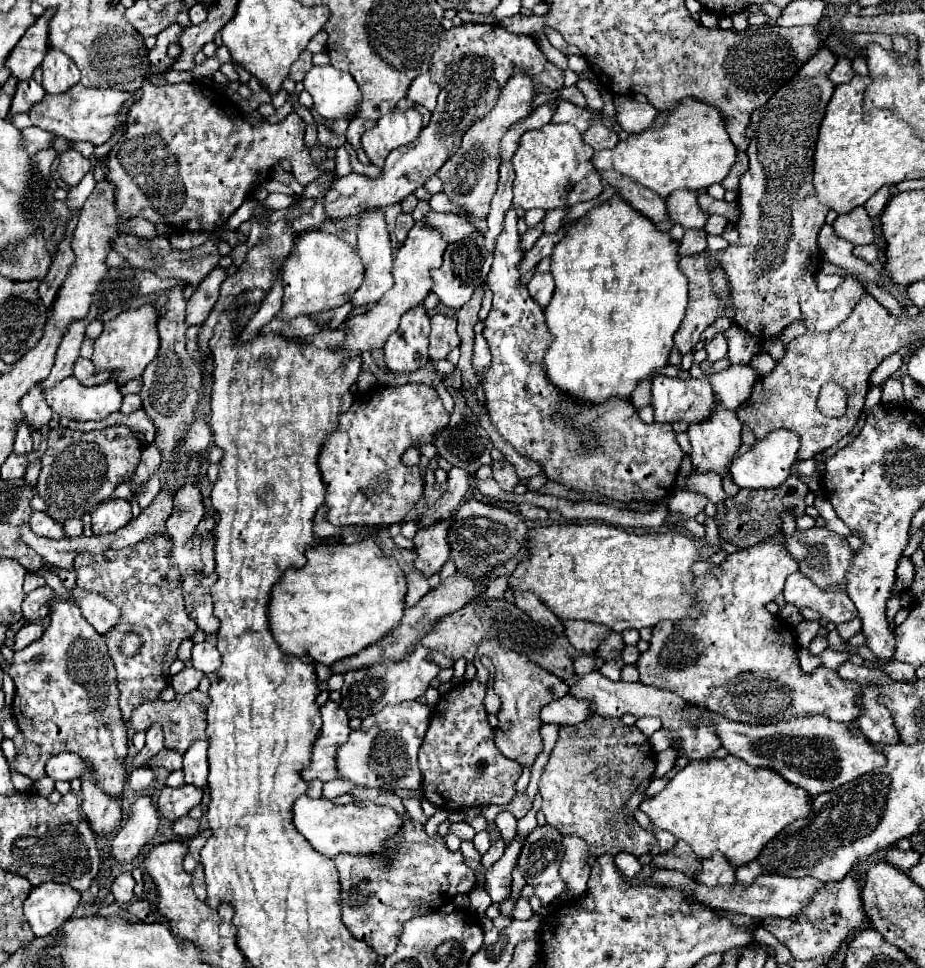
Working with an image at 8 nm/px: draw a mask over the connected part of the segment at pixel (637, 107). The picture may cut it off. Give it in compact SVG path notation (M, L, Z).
M613 95L613 103L617 109L617 121L627 133L639 133L653 125L657 109L651 103L639 103L629 95Z

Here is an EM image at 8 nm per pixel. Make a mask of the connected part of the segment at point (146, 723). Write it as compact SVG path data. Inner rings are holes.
M199 689L191 691L186 695L177 695L173 701L165 703L165 701L147 701L147 705L139 705L139 709L135 709L135 713L131 715L131 725L135 727L135 731L143 729L147 731L153 723L159 721L159 725L163 727L165 733L165 749L173 749L179 753L185 753L197 739L205 739L205 711L209 705L209 697L205 693L201 693Z

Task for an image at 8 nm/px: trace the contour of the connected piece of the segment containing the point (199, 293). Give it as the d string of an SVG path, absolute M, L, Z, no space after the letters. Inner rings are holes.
M213 269L203 283L195 289L193 297L187 303L187 327L191 325L203 325L207 319L209 311L213 309L217 297L219 297L219 287L225 281L225 269Z

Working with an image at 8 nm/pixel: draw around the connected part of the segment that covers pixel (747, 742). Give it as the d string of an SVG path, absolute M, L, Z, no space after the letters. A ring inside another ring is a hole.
M711 713L717 725L723 747L753 767L769 767L785 777L789 783L805 789L817 797L831 789L837 789L859 775L865 775L885 765L885 755L861 735L847 733L849 723L835 723L827 717L799 717L793 721L779 721L771 725L745 725L735 723L719 713Z

